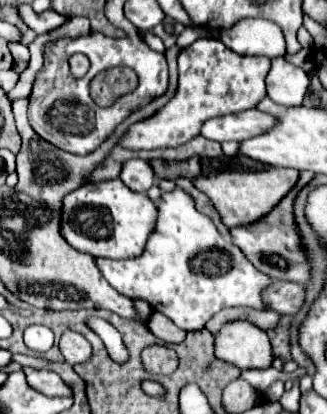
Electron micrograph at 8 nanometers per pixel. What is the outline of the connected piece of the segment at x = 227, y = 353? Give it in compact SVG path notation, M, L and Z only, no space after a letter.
M230 321L216 335L216 355L242 369L272 367L274 353L266 331L248 321Z

